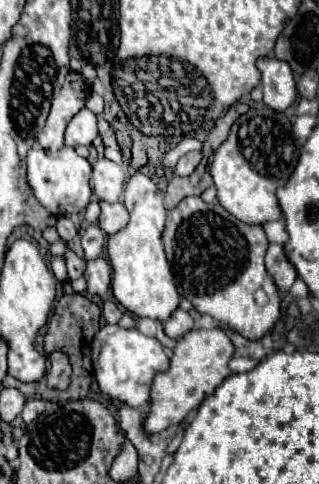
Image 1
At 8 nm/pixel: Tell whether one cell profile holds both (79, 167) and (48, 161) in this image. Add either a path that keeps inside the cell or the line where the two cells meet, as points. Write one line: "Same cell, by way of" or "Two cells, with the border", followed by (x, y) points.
Same cell, by way of (64, 164)

